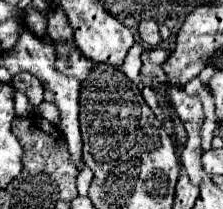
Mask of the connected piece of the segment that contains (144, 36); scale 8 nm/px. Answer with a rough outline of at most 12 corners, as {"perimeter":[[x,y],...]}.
{"perimeter":[[141,20],[137,32],[147,48],[161,42],[155,20]]}

